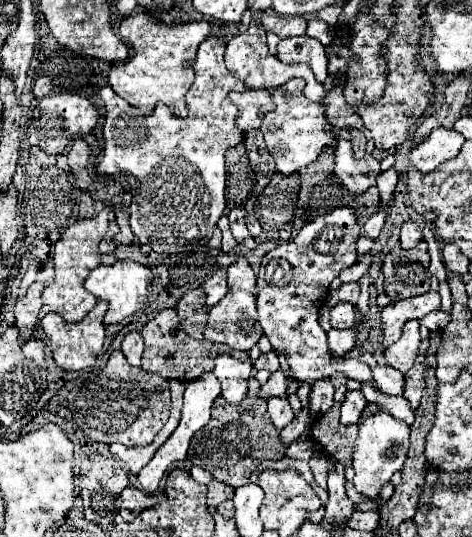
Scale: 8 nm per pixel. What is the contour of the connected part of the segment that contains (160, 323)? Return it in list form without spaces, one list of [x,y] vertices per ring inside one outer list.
[[[164,309],[164,311],[160,311],[152,321],[146,323],[146,327],[142,329],[142,337],[144,337],[144,343],[146,343],[144,357],[142,357],[142,369],[150,371],[150,373],[164,375],[166,379],[172,379],[172,377],[176,377],[180,381],[184,381],[184,379],[186,381],[198,379],[202,373],[212,371],[212,365],[214,365],[214,359],[216,359],[218,353],[220,355],[222,353],[234,355],[240,361],[248,361],[250,359],[246,351],[234,351],[232,347],[218,345],[218,343],[212,343],[208,339],[202,339],[202,341],[192,339],[180,327],[180,319],[178,319],[176,309]]]

